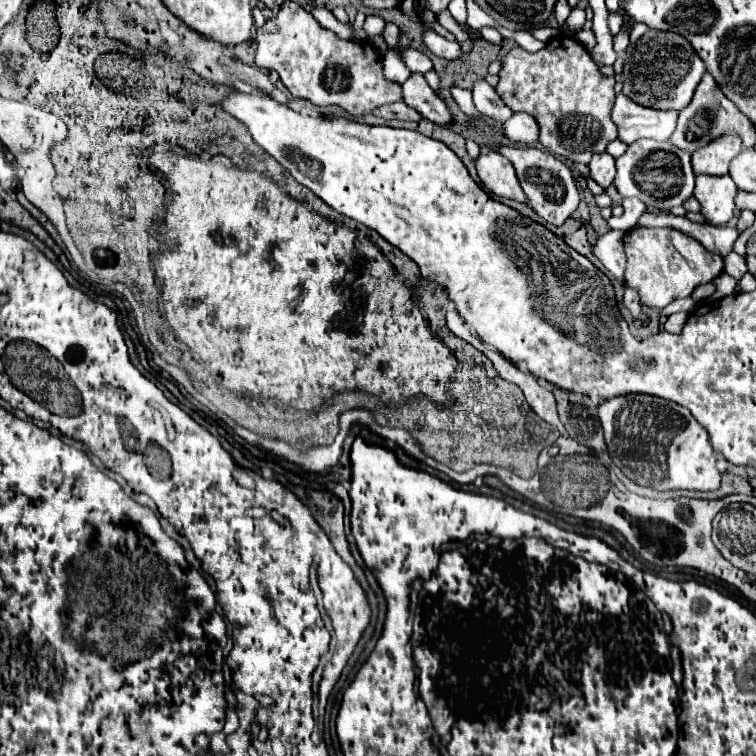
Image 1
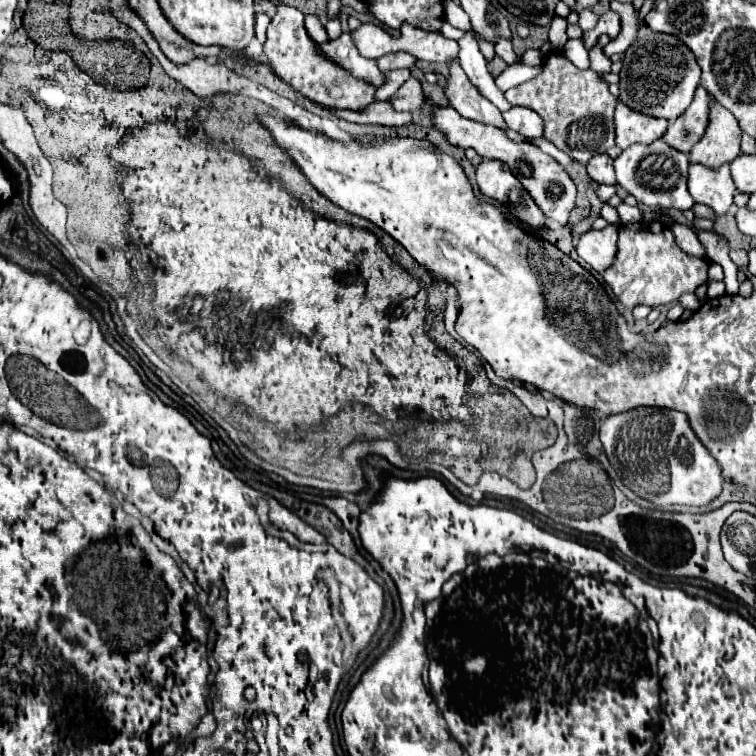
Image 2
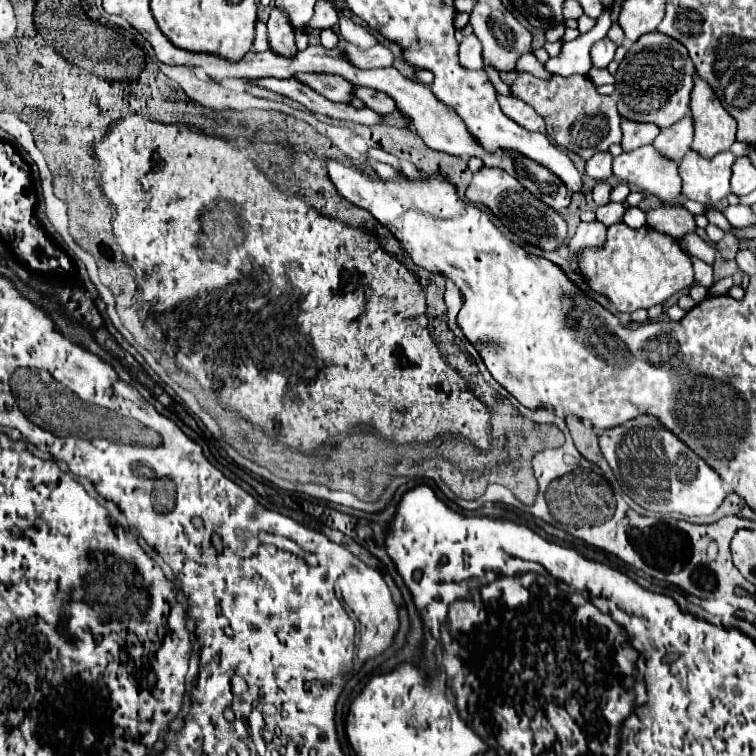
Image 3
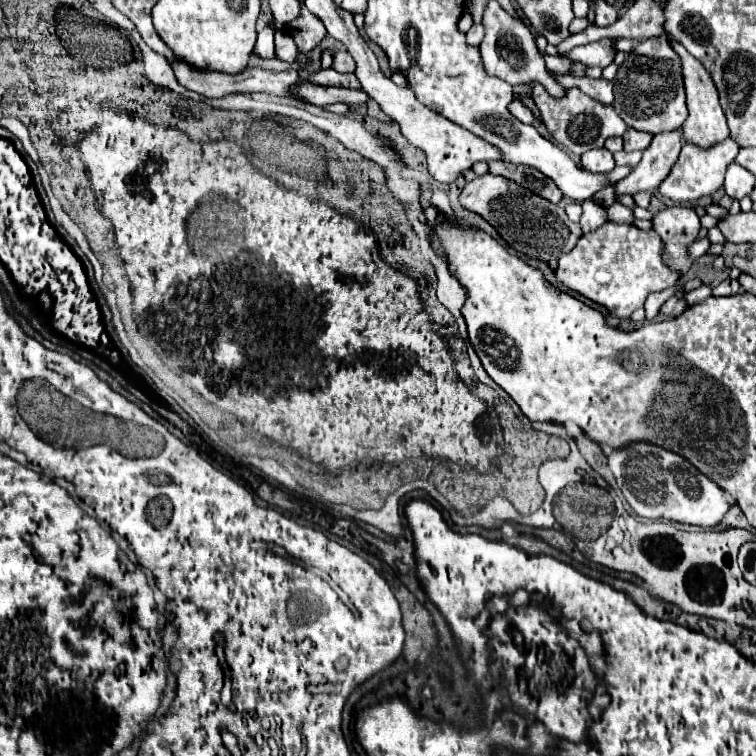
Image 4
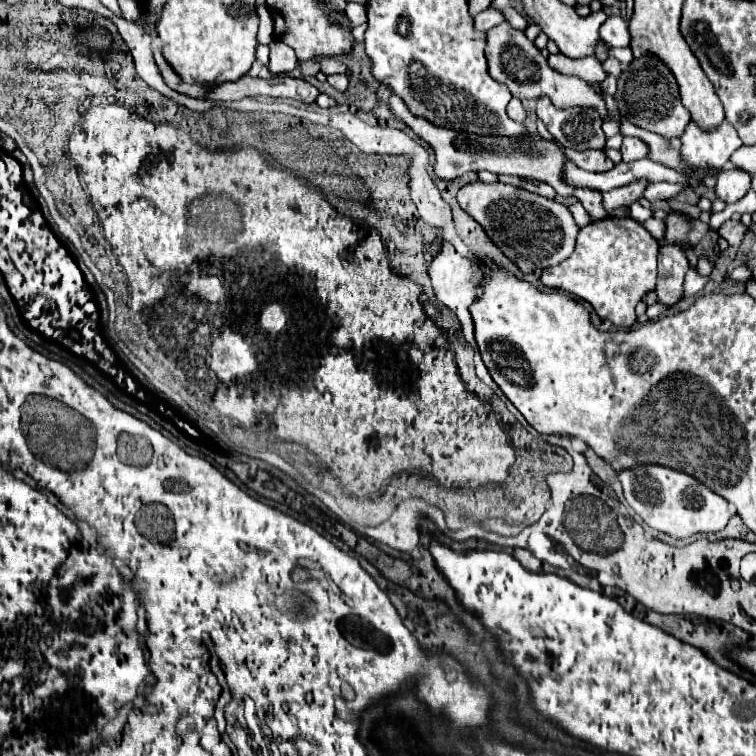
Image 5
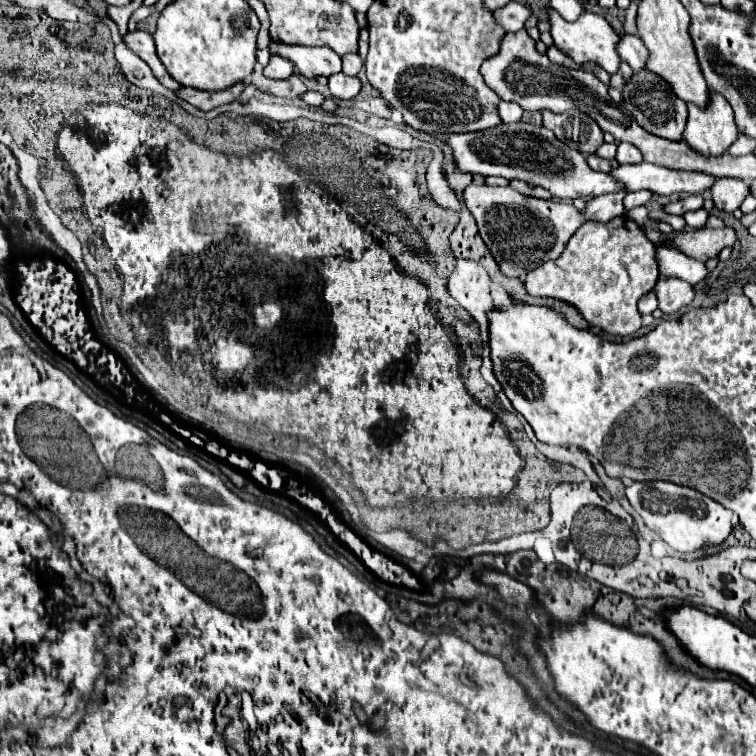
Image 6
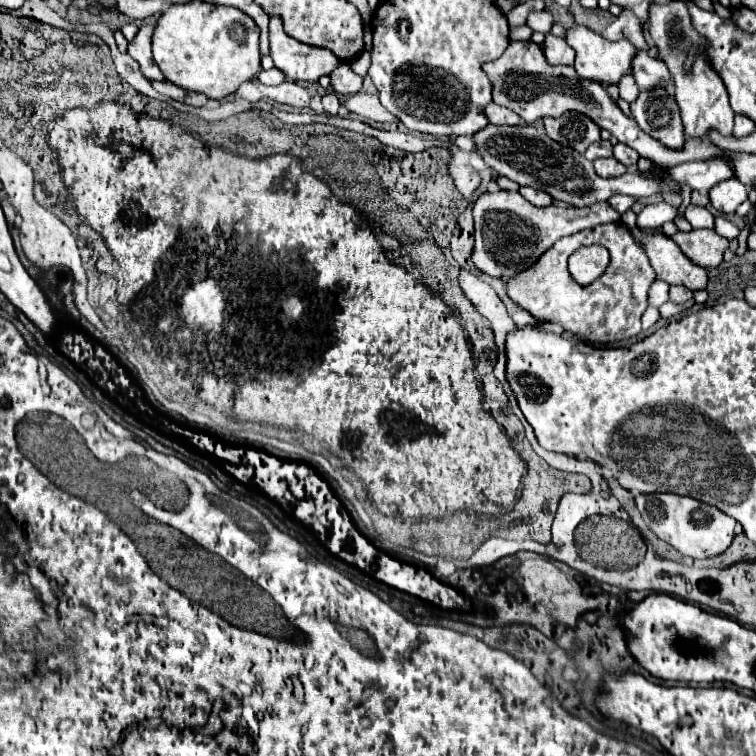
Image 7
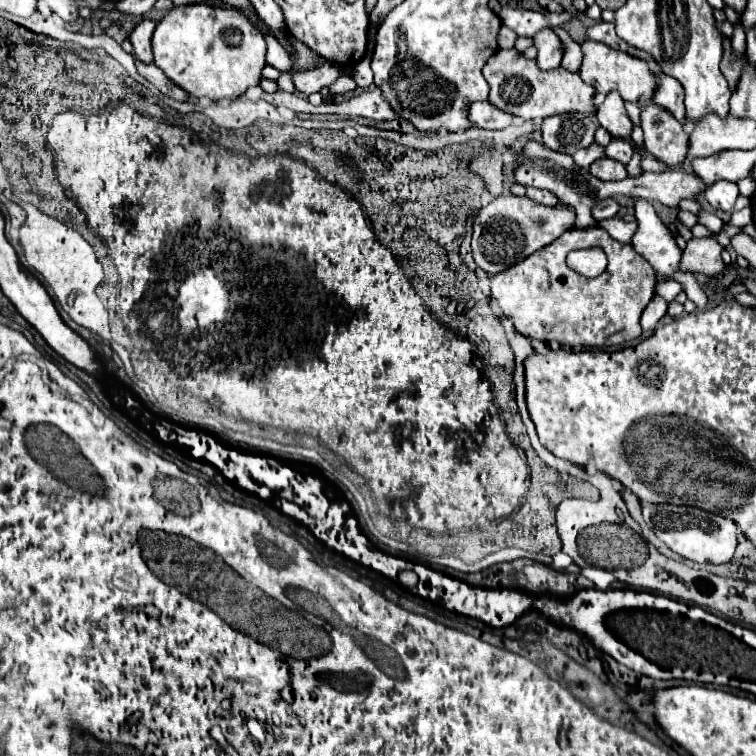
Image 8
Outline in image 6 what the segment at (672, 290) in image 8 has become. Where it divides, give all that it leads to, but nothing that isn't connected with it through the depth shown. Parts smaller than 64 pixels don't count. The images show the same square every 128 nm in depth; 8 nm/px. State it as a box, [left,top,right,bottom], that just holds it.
[638,292,658,314]

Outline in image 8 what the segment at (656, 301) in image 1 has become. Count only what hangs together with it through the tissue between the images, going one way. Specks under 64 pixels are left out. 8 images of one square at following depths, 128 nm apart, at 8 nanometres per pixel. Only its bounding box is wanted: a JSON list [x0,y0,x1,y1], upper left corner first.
[490,228,656,346]

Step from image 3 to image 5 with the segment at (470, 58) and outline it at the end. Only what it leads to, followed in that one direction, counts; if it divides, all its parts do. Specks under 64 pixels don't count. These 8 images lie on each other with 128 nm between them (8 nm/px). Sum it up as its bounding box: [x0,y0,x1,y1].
[474,8,504,32]

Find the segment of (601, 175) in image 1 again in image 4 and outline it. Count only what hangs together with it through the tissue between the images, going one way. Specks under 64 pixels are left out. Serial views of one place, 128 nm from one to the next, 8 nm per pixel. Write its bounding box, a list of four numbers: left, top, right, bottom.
[580,148,614,174]

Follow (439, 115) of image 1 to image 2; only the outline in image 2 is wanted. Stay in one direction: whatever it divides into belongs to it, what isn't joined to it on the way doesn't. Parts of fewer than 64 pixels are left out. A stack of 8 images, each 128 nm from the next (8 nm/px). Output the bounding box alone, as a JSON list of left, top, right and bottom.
[392,78,426,112]

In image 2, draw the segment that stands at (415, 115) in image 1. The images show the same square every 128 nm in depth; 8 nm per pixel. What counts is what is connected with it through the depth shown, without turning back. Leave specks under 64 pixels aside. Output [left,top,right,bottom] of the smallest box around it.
[336,100,412,126]

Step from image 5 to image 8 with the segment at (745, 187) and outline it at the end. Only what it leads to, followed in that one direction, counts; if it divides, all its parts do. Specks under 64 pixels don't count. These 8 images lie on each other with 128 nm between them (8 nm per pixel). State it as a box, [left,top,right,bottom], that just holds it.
[704,182,740,212]

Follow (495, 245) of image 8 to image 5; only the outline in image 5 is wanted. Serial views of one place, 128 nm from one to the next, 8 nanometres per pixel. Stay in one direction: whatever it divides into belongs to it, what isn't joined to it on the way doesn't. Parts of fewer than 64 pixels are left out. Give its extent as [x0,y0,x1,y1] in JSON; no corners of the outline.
[458,180,648,274]

